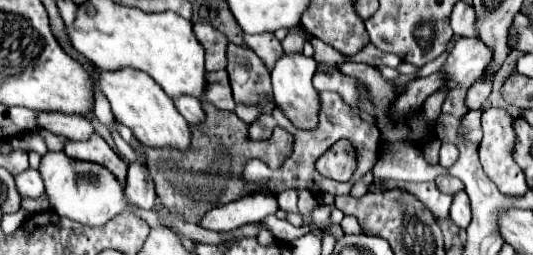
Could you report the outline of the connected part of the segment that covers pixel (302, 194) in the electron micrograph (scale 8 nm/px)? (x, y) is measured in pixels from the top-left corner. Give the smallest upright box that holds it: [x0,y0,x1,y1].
[295,189,317,219]

